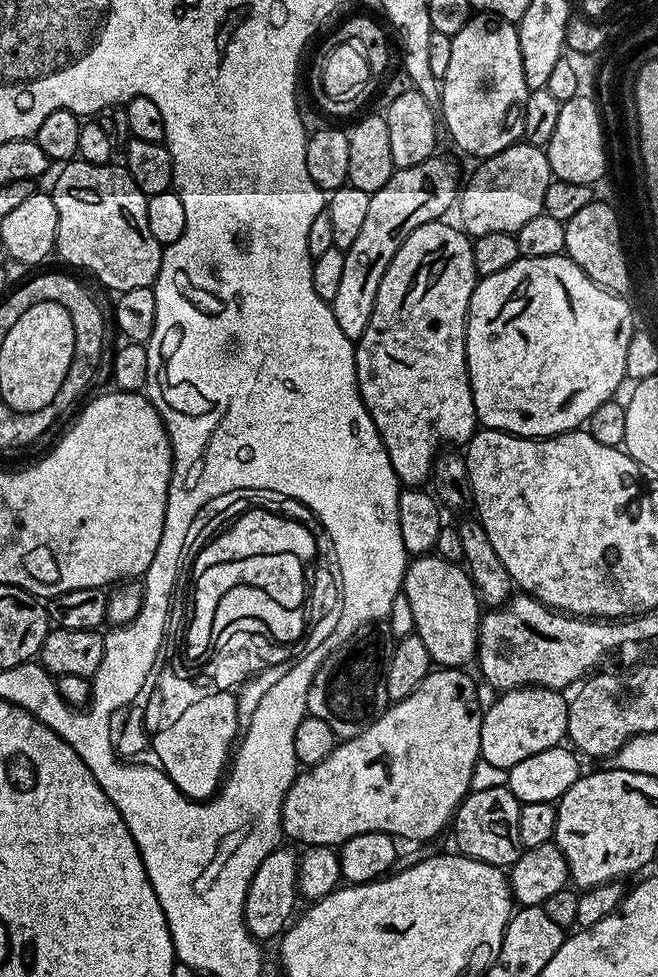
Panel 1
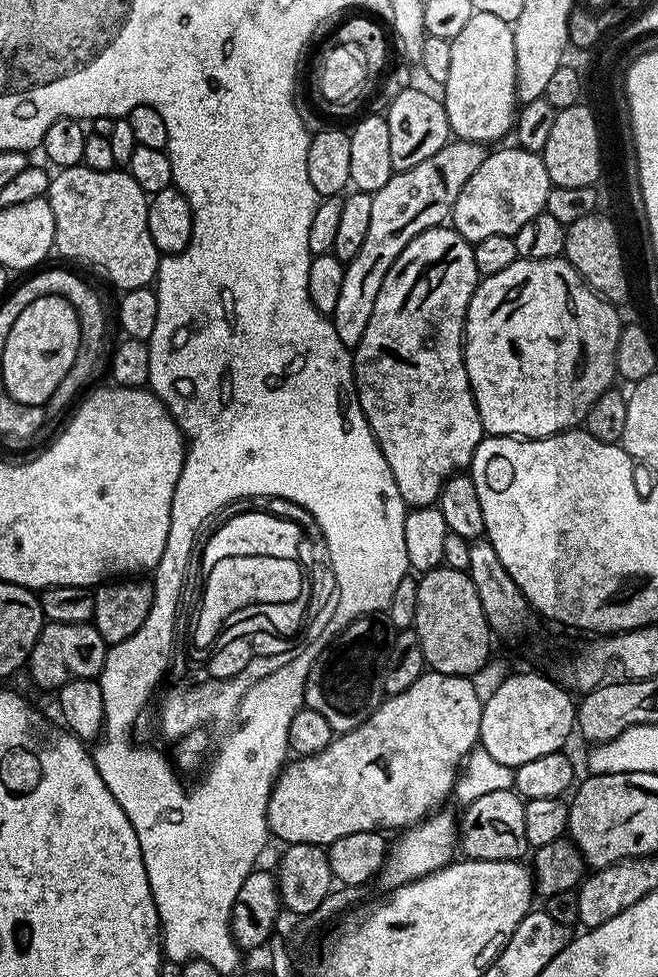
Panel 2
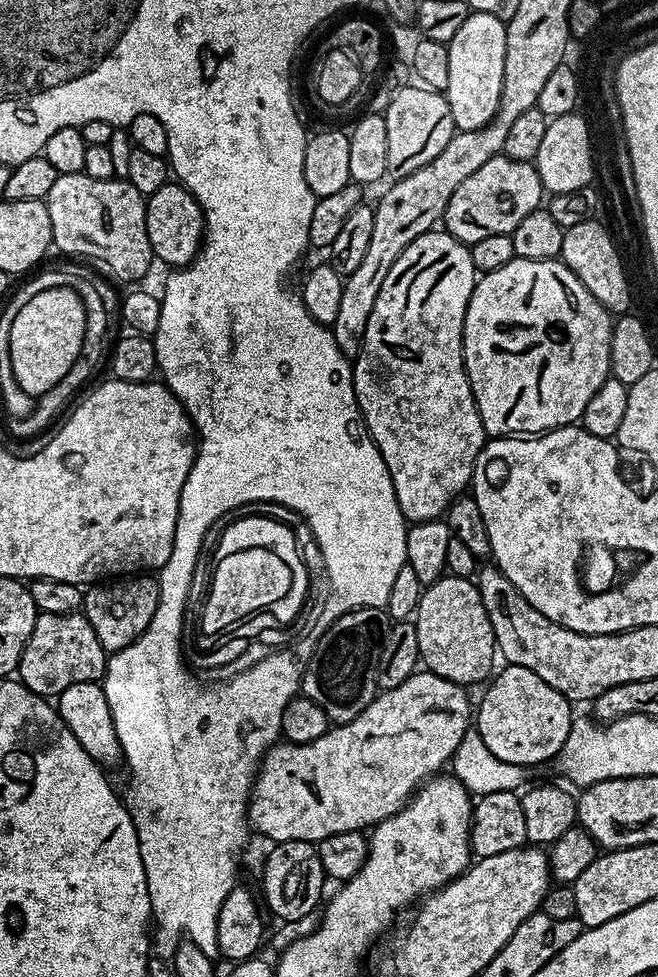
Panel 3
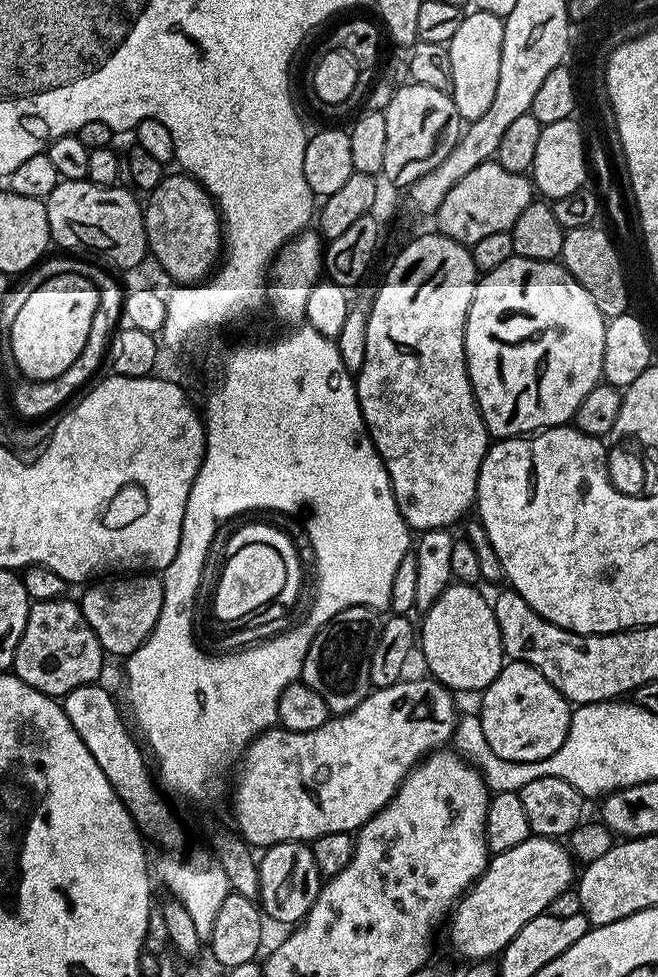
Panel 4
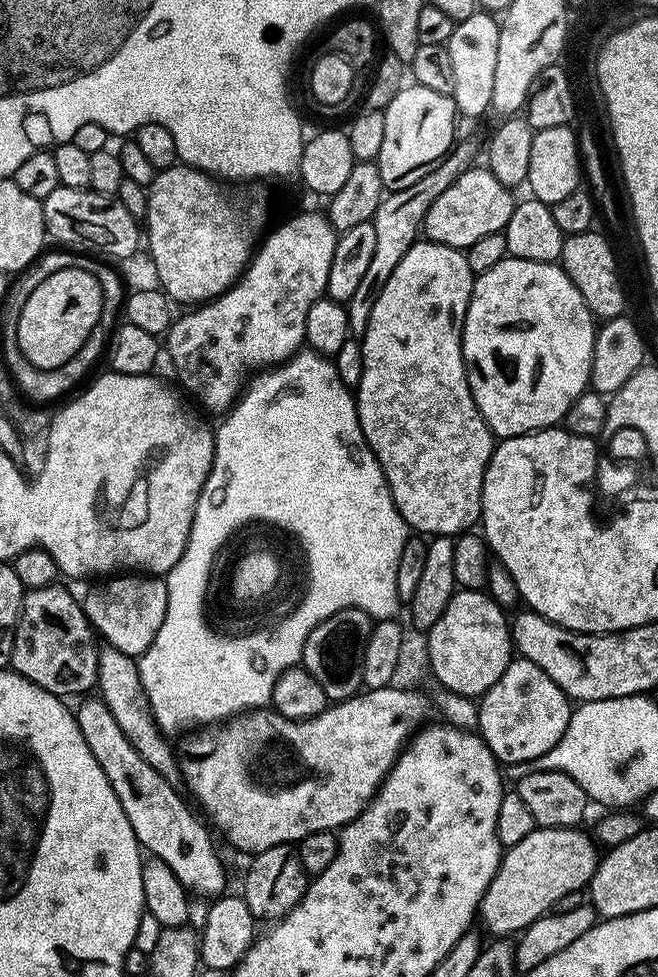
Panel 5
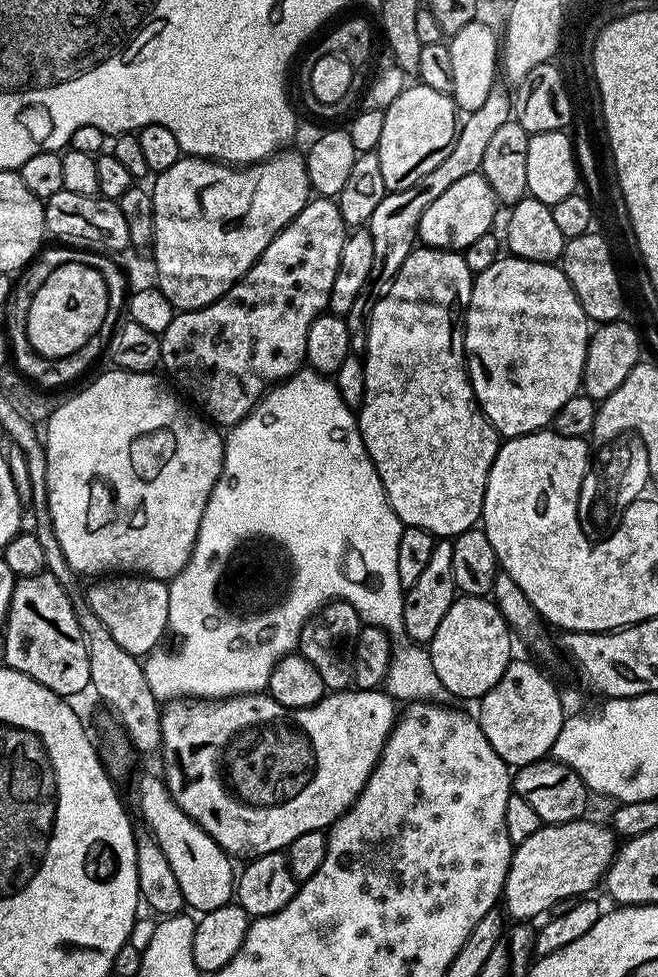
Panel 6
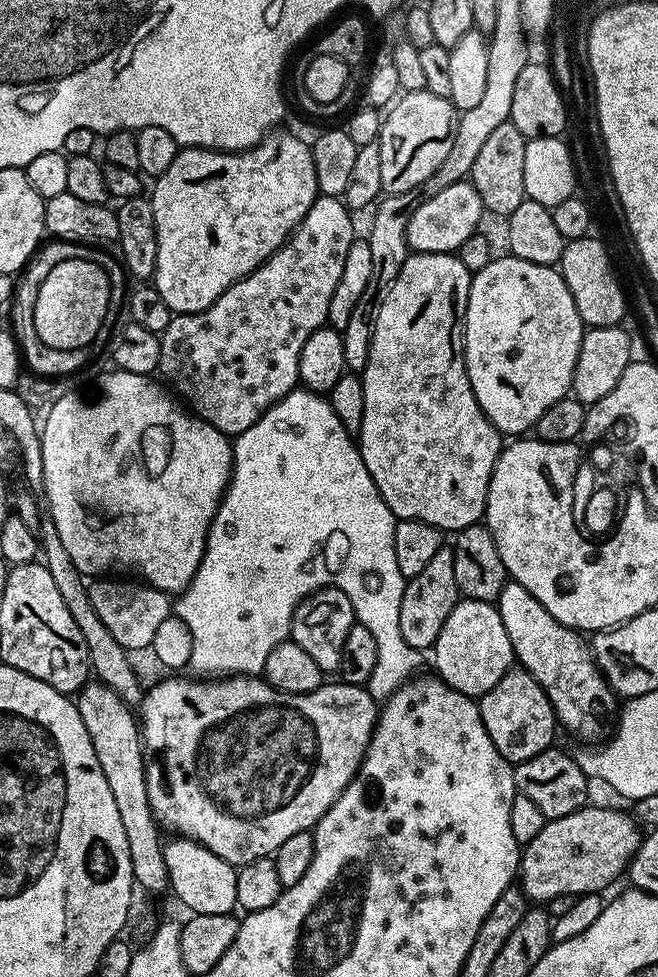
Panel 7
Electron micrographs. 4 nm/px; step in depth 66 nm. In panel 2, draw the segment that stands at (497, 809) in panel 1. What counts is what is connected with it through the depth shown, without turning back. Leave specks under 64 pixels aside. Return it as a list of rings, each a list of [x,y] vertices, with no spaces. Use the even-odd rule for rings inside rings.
[[[512,788],[497,790],[494,794],[486,794],[470,802],[463,809],[464,817],[461,815],[458,820],[458,844],[467,859],[486,862],[523,861],[529,855],[524,800],[514,793]]]

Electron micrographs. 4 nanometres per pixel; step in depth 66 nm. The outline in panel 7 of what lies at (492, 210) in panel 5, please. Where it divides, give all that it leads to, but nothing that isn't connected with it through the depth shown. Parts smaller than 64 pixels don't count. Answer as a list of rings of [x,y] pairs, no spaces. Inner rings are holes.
[[[467,179],[446,186],[446,190],[438,190],[434,198],[422,202],[414,214],[410,214],[410,222],[406,226],[408,247],[413,253],[418,252],[451,252],[455,253],[481,227],[480,219],[486,216],[486,209],[478,190]]]

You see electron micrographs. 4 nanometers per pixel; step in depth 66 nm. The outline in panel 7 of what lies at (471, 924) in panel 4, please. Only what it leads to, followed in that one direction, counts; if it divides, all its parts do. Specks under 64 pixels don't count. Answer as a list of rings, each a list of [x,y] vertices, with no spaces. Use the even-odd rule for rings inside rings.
[[[585,806],[579,808],[574,814],[566,814],[557,820],[550,820],[544,823],[541,832],[534,837],[534,842],[523,845],[522,855],[520,858],[520,870],[518,873],[519,887],[524,889],[525,896],[532,902],[547,902],[558,898],[559,896],[582,896],[585,894],[600,894],[603,893],[603,888],[608,888],[615,882],[619,876],[623,877],[627,873],[628,866],[631,864],[634,854],[640,848],[642,839],[641,825],[637,824],[635,819],[627,811],[619,812],[616,808],[592,808],[593,806]]]

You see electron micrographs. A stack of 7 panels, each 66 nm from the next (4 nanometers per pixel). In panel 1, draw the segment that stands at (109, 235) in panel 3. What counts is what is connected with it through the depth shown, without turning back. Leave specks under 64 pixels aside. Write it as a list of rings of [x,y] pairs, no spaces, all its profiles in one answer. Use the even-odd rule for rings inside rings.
[[[79,158],[61,168],[56,185],[50,188],[54,210],[58,210],[55,255],[97,276],[106,287],[113,288],[113,293],[151,288],[162,266],[164,248],[150,234],[150,222],[146,222],[148,197],[138,190],[128,169],[116,162],[91,164]]]

